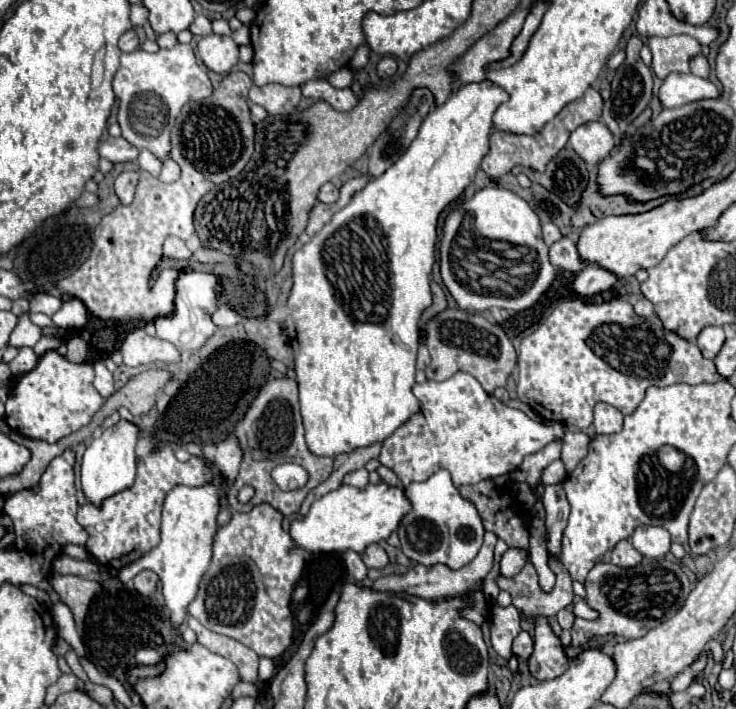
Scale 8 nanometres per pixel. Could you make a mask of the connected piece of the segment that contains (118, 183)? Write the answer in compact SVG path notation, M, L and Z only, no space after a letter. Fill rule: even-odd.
M139 171L121 173L121 175L115 179L115 193L119 195L121 203L127 205L127 203L133 201L133 193L135 193L137 181L139 181Z

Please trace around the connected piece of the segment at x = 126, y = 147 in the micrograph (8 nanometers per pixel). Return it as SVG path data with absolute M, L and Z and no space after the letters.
M109 137L107 141L99 143L99 155L109 159L111 163L123 163L123 161L133 163L139 157L139 149L123 137Z

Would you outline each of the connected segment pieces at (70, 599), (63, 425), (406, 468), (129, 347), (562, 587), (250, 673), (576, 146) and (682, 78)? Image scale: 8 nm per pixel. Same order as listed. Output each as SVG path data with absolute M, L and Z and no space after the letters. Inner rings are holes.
M53 575L49 583L57 591L59 599L65 605L69 605L69 609L73 611L75 623L79 627L83 627L91 599L103 589L101 583L95 581L95 579L83 579L83 577L77 577L77 575Z
M47 351L39 357L37 367L25 373L11 389L5 403L5 423L11 427L11 431L23 437L59 441L61 437L85 427L101 405L103 397L93 387L93 367L89 363L75 365L57 351Z
M455 373L441 383L415 383L413 395L419 399L421 411L383 441L379 455L379 463L395 471L403 487L429 479L437 469L447 469L455 487L475 485L477 481L515 471L525 455L539 451L553 439L561 443L565 439L565 427L561 423L541 425L529 419L523 411L511 409L485 393L469 373Z
M133 329L125 335L121 353L123 353L123 363L129 367L139 367L155 361L163 363L179 361L179 351L175 345L157 337L149 337L143 329Z
M549 559L549 565L557 575L557 585L551 593L543 593L539 589L537 573L535 573L531 561L513 579L499 577L497 585L499 585L499 589L505 589L511 593L513 605L519 611L523 611L525 615L529 615L529 613L541 615L543 613L545 617L551 617L559 609L569 607L573 603L573 589L571 589L571 577L569 577L567 569L563 565L551 561L551 559Z
M189 617L189 627L197 633L197 641L203 647L207 647L209 651L231 659L237 665L239 675L241 675L243 681L251 681L253 683L257 679L257 669L259 669L259 655L257 653L253 653L249 647L241 645L239 641L235 641L231 637L225 637L225 635L209 631L207 627L203 627L193 617Z
M591 121L571 133L569 145L587 165L597 165L611 153L613 135L601 121Z
M671 73L659 91L659 99L665 107L681 107L693 101L701 101L701 99L717 99L719 97L719 89L701 77L695 77L691 73L683 75L683 73Z

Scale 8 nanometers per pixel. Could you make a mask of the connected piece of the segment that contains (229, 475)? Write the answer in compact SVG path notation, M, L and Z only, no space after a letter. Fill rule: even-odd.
M229 435L225 441L217 445L217 453L213 461L219 467L221 475L227 479L227 483L233 483L237 477L241 459L243 459L243 451L239 447L239 439L235 435Z

